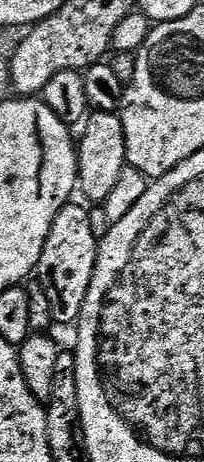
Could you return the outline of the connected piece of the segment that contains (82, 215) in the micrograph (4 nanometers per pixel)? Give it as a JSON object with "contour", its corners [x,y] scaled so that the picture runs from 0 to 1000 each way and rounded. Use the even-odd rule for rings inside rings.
{"contour":[[[373,439],[319,442],[314,452],[265,472],[186,574],[186,608],[240,645],[245,680],[260,703],[275,706],[353,706],[387,695],[402,654],[422,654],[422,636],[441,628],[441,610],[471,582],[480,522],[441,500],[431,450],[407,439]]]}

